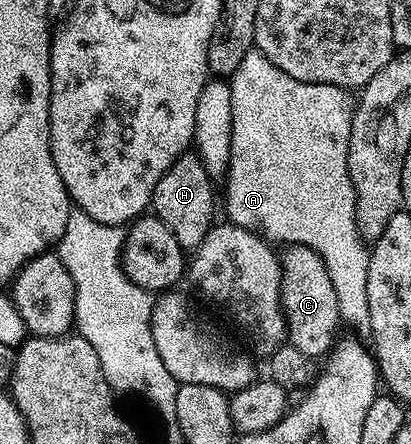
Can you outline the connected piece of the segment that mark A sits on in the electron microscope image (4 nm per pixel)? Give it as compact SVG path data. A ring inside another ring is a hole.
M255 48L250 52L246 52L242 64L238 64L238 68L230 75L228 87L230 88L230 112L234 112L234 128L230 140L230 164L226 175L228 199L225 202L223 199L222 202L223 209L224 206L228 209L227 221L233 226L259 228L273 243L309 246L314 252L318 252L318 256L326 264L326 272L330 272L330 280L334 284L334 292L338 296L341 319L345 323L348 321L352 326L363 327L368 320L366 272L368 271L370 250L364 239L360 237L356 227L356 193L354 192L352 177L348 171L348 145L350 144L350 128L352 127L352 111L354 109L353 99L351 97L348 99L344 95L347 93L341 87L314 84L313 82L299 82L294 80L294 76L286 76L286 72L282 72L282 68L278 68L261 50Z

